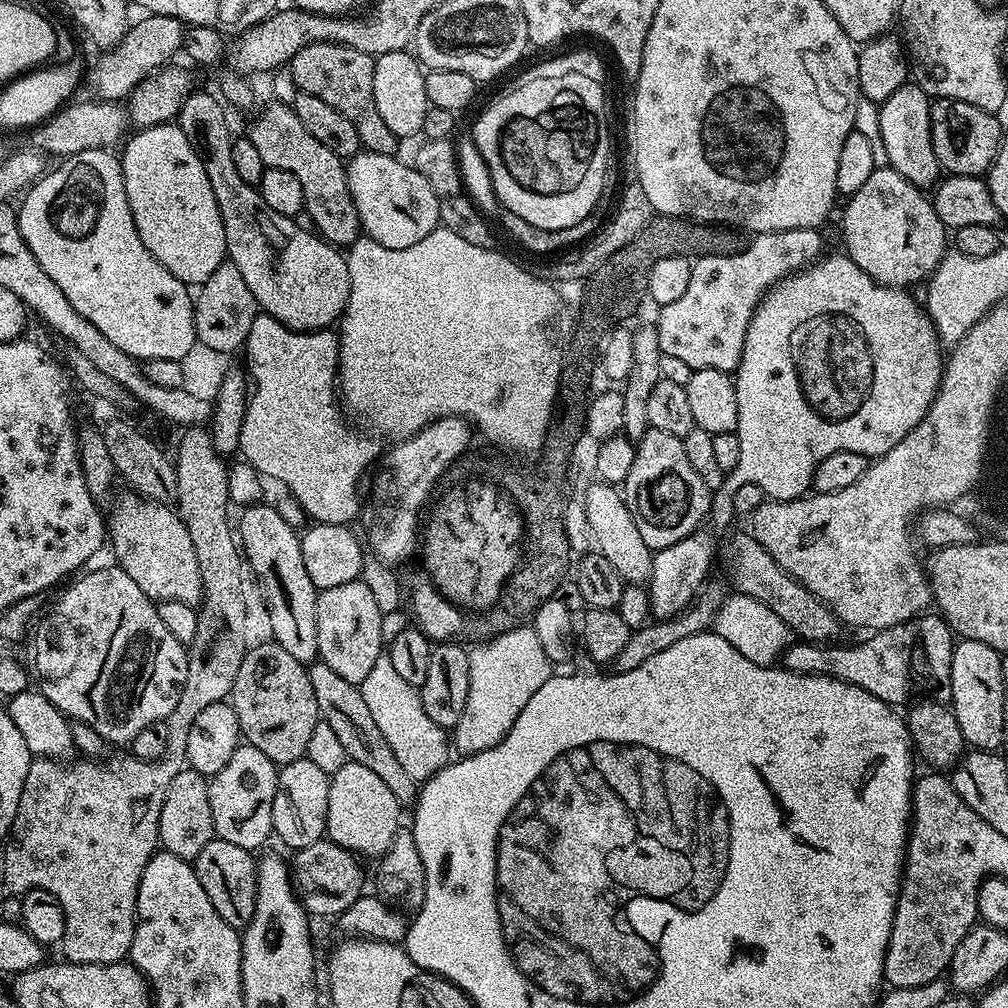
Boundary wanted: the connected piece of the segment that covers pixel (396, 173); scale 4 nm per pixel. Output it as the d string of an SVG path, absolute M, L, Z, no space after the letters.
M361 150L347 161L346 167L350 194L354 198L354 206L358 210L363 235L390 250L406 250L406 246L414 246L414 242L422 242L422 238L426 238L426 234L430 234L438 227L440 207L438 198L425 176L411 163L403 164L402 161L396 159L395 155L387 156Z

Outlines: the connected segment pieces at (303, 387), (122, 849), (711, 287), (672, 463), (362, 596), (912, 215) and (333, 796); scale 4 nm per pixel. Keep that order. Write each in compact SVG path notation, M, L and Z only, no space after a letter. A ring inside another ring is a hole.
M258 314L254 318L254 326L250 326L250 334L242 352L243 355L248 355L246 372L250 377L251 388L248 405L244 407L239 455L261 477L268 479L269 476L270 479L285 484L288 487L287 495L299 504L303 515L307 519L309 516L309 521L351 525L352 519L355 516L357 519L362 512L360 478L381 455L382 447L380 448L381 441L375 435L359 436L344 421L345 413L337 392L339 335L332 330L296 331L286 327L278 318Z
M188 426L183 429L184 437L180 440L180 445L176 448L176 456L174 452L174 463L176 466L176 499L175 503L178 505L178 511L182 522L186 526L186 530L190 530L190 542L194 542L194 554L198 554L198 566L200 567L200 573L202 574L202 586L204 587L204 599L198 608L198 634L192 639L191 645L188 648L188 682L185 684L182 694L178 698L178 706L174 706L174 710L168 715L166 721L168 726L168 741L166 742L166 750L163 756L158 760L139 760L138 757L131 754L125 754L125 756L112 756L105 764L99 764L96 758L88 758L92 760L76 760L69 768L64 768L65 761L60 758L36 758L33 759L30 770L26 770L26 782L22 786L22 798L18 802L18 814L14 818L12 823L12 831L3 845L4 848L4 884L8 887L7 891L12 894L23 894L34 890L50 890L50 894L54 894L54 898L58 898L58 902L62 906L62 914L66 914L66 934L62 941L62 949L64 948L63 959L70 964L119 964L131 953L132 943L134 942L134 930L136 929L136 903L138 902L138 886L142 882L142 874L146 870L146 866L150 862L150 858L156 855L158 851L158 845L160 842L160 831L158 830L158 818L162 814L162 802L166 798L166 790L170 790L170 778L174 778L174 774L178 774L184 767L186 767L186 761L188 755L186 754L186 738L190 738L190 726L194 726L194 718L198 718L198 714L202 714L202 710L206 710L206 706L214 706L215 704L227 701L232 695L232 687L234 686L234 678L238 678L238 666L242 666L242 658L244 653L248 651L250 647L250 640L244 637L244 631L248 628L248 604L244 601L244 576L240 573L240 564L242 568L242 549L238 543L237 537L234 535L234 528L228 525L228 508L230 509L230 501L228 498L228 470L229 465L226 463L225 457L221 456L220 451L214 446L212 441L212 433L207 427L204 426Z
M814 228L758 232L741 253L693 259L690 286L686 286L682 298L663 305L659 309L660 317L655 317L661 353L679 358L694 370L735 373L750 318L760 299L773 284L808 267L821 255L820 234Z
M650 426L636 445L631 473L624 483L624 497L644 544L655 552L680 542L703 525L711 511L712 492L687 461L681 437Z
M363 579L330 586L319 593L318 656L330 670L346 678L346 682L359 686L366 674L370 674L374 662L378 662L385 644L378 602L374 602L374 594L370 594Z
M875 168L862 188L849 195L844 208L844 244L846 254L874 282L891 288L911 289L911 284L927 281L940 265L940 259L949 251L950 236L944 223L938 218L931 199L921 189L915 188L910 181L902 178L893 168Z
M349 762L342 766L342 770L331 773L328 785L330 802L327 839L355 852L361 858L383 856L390 842L402 828L400 824L402 806L398 798L390 794L386 782L382 782L382 778L378 778L378 774L372 773L368 767Z

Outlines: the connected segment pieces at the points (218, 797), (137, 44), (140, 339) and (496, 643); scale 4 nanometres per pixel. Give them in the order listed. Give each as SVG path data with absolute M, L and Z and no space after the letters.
M246 742L236 745L234 754L230 754L230 762L222 766L208 781L210 794L210 814L214 814L214 830L216 836L226 842L234 842L234 846L242 846L242 850L255 853L273 835L272 815L274 814L274 794L278 766L258 746L250 746Z
M151 14L143 17L131 25L124 33L122 39L107 49L104 56L96 64L96 69L91 69L90 80L96 87L95 95L104 102L120 102L132 95L142 81L151 76L152 73L160 71L169 63L168 60L175 52L179 53L184 46L184 33L186 26L178 18L169 16L153 16Z
M91 148L61 159L53 172L52 169L45 171L23 193L24 201L18 204L16 221L26 246L30 246L30 254L38 258L38 266L54 278L54 286L70 298L70 306L74 306L82 318L94 322L118 350L126 350L126 354L139 362L183 361L198 344L194 296L189 285L174 278L174 274L146 250L138 226L134 226L134 214L130 214L120 156L114 153L106 148Z
M511 631L477 643L469 651L468 661L470 694L466 694L466 710L462 710L462 718L458 718L454 729L454 748L464 756L473 756L475 752L492 748L502 742L502 738L506 738L510 726L514 726L518 714L522 714L526 702L534 698L534 690L539 690L554 675L554 664L548 660L546 651L538 640L538 634L533 631Z

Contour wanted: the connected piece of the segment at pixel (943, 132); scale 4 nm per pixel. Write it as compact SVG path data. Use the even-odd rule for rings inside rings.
M937 99L930 110L930 138L941 169L953 176L983 177L992 167L1000 140L1006 134L1005 129L1000 129L1000 118L970 106L970 102Z

